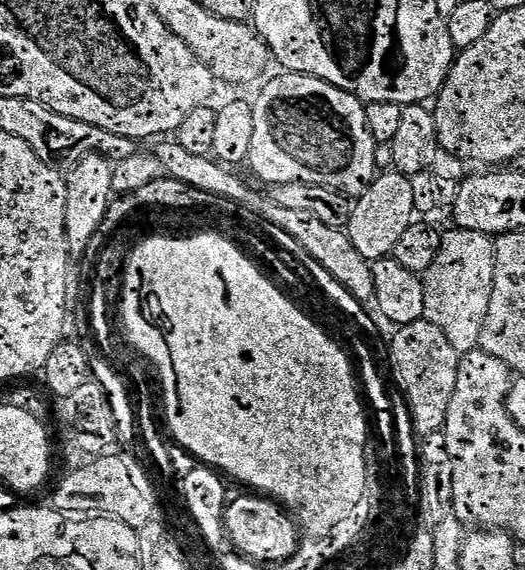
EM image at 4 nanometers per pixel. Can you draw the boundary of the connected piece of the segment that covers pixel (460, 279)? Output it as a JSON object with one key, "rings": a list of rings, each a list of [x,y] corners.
{"rings":[[[454,230],[445,231],[442,234],[442,247],[430,269],[425,271],[424,285],[426,297],[432,300],[432,306],[438,310],[446,310],[447,314],[454,317],[458,322],[481,323],[485,319],[492,292],[494,291],[494,243],[495,239],[489,234],[481,234],[475,230]]]}

